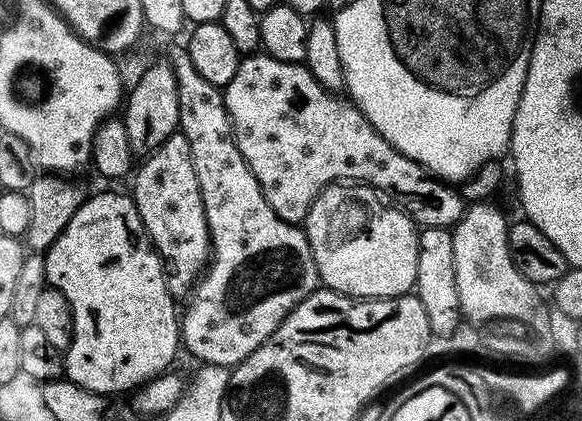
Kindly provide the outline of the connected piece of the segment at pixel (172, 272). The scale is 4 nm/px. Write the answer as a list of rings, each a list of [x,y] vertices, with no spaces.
[[[175,132],[146,158],[149,159],[141,167],[136,167],[137,179],[133,182],[131,197],[154,250],[161,255],[169,293],[181,300],[192,291],[211,258],[203,192],[199,188],[199,176],[195,176],[195,164],[191,164],[187,136]]]

